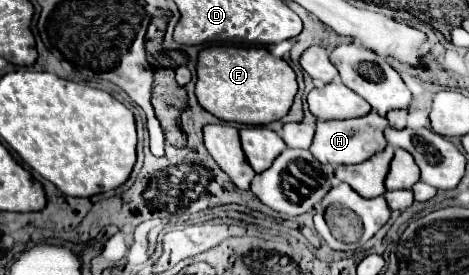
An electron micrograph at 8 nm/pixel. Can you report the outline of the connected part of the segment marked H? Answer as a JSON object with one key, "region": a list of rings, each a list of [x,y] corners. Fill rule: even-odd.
{"region":[[[370,111],[364,117],[356,119],[344,119],[344,121],[318,121],[318,129],[314,135],[314,143],[310,147],[310,153],[320,161],[320,163],[330,163],[334,167],[338,165],[354,165],[354,163],[364,163],[372,155],[384,151],[386,147],[386,137],[384,129],[388,127],[386,117],[376,115]]]}

